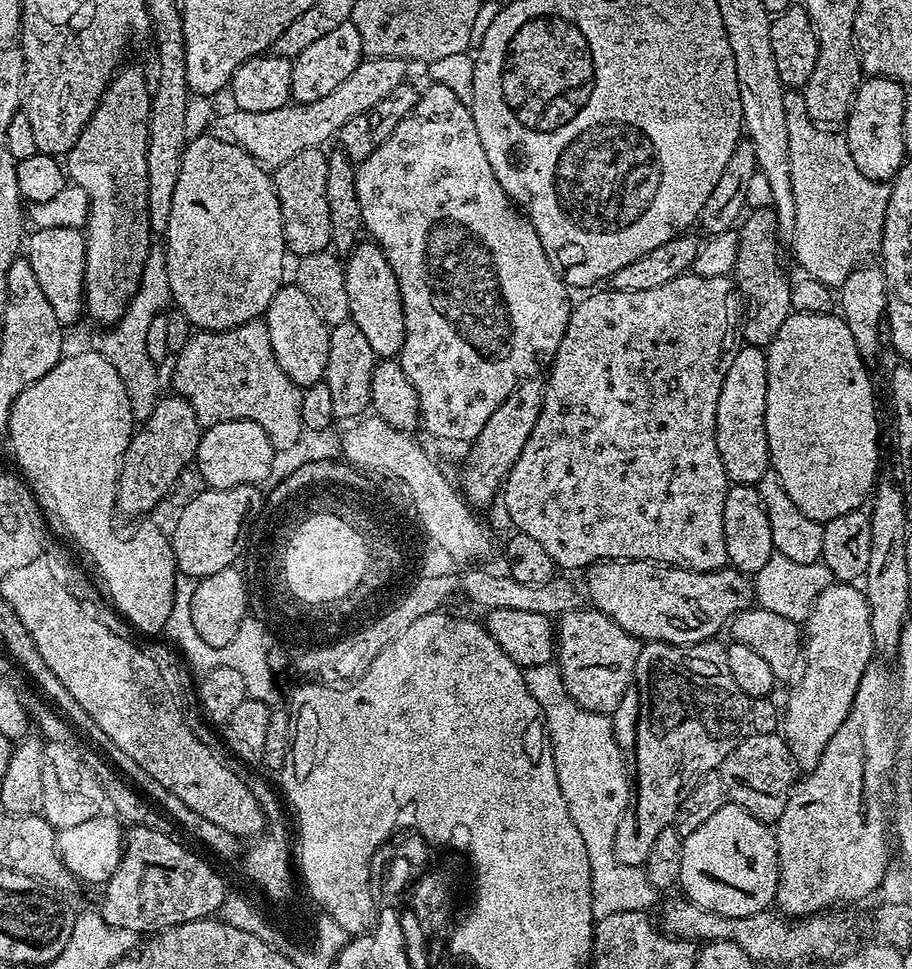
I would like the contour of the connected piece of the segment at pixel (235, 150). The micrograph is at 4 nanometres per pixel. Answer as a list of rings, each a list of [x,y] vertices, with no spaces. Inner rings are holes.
[[[212,135],[190,140],[185,146],[170,209],[166,259],[171,303],[188,319],[193,329],[226,332],[229,328],[261,319],[268,311],[274,294],[286,280],[286,249],[282,214],[271,175],[243,148],[219,135]]]

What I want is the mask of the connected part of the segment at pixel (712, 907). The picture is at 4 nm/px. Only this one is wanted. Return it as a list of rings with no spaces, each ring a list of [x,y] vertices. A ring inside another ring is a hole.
[[[731,802],[701,820],[680,846],[681,893],[692,903],[723,916],[753,916],[765,911],[776,897],[780,877],[773,829]]]

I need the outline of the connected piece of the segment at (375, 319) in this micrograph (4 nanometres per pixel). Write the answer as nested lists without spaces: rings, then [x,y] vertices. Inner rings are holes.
[[[374,242],[367,243],[357,243],[346,256],[344,277],[346,298],[350,298],[348,315],[351,323],[362,330],[363,337],[376,357],[396,358],[404,344],[404,307],[398,290],[398,278],[394,270],[390,270],[384,252]]]

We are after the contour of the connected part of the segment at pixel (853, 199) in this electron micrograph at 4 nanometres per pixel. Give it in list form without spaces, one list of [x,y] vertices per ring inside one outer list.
[[[796,90],[785,91],[784,105],[786,106],[786,130],[790,134],[790,178],[794,186],[794,206],[796,207],[796,230],[794,239],[796,239],[796,260],[801,264],[803,271],[807,275],[813,276],[818,282],[829,286],[839,286],[845,278],[850,275],[856,268],[861,267],[862,262],[868,255],[875,253],[880,247],[880,234],[884,231],[884,211],[888,205],[889,189],[883,183],[873,182],[870,178],[866,178],[866,174],[862,174],[862,170],[858,170],[858,166],[854,166],[854,158],[850,158],[850,150],[848,149],[847,139],[843,135],[835,136],[835,131],[825,130],[823,127],[817,126],[808,116],[806,110],[806,102],[803,95]]]

